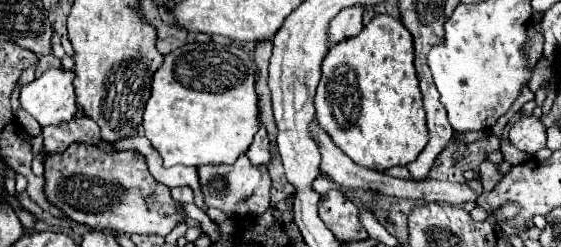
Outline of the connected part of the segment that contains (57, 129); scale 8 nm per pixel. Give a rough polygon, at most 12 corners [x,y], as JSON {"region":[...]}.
{"region":[[91,118],[43,128],[47,154],[61,154],[73,142],[97,144]]}

